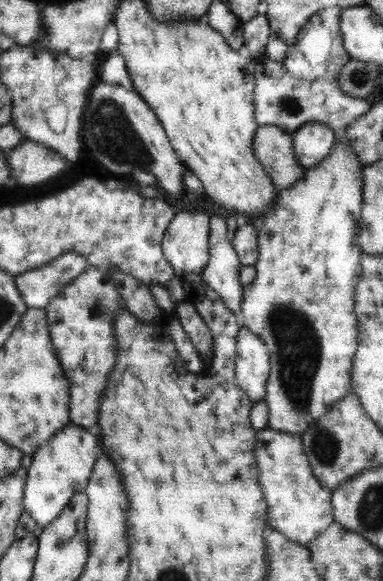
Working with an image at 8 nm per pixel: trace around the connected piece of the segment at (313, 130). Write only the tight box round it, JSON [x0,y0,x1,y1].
[292,121,336,170]

